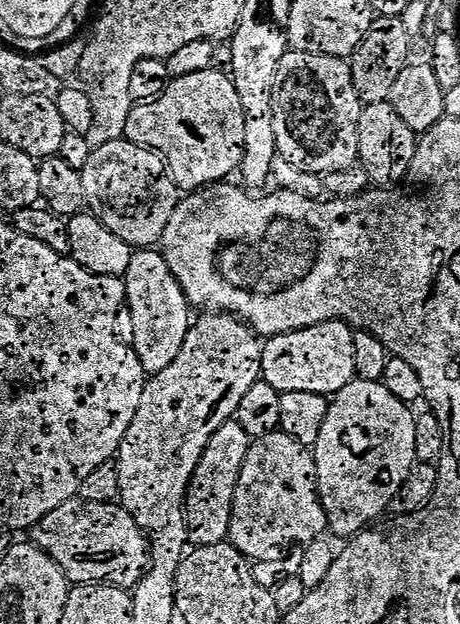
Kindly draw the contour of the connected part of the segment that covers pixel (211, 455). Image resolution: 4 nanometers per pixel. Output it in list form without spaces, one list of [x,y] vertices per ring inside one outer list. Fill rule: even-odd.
[[[236,422],[220,426],[220,430],[212,434],[212,442],[208,442],[186,491],[186,529],[194,548],[227,543],[236,486],[251,443],[252,437]]]

